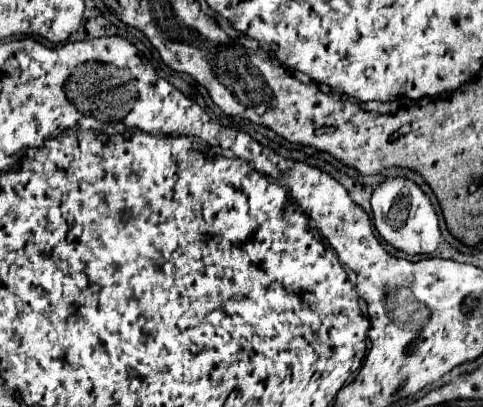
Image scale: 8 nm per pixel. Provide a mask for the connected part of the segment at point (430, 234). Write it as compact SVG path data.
M401 175L385 177L373 191L371 207L373 207L375 229L395 249L405 251L409 255L415 255L415 253L427 255L437 249L439 235L441 235L437 213L429 201L429 197L411 179L401 177Z

